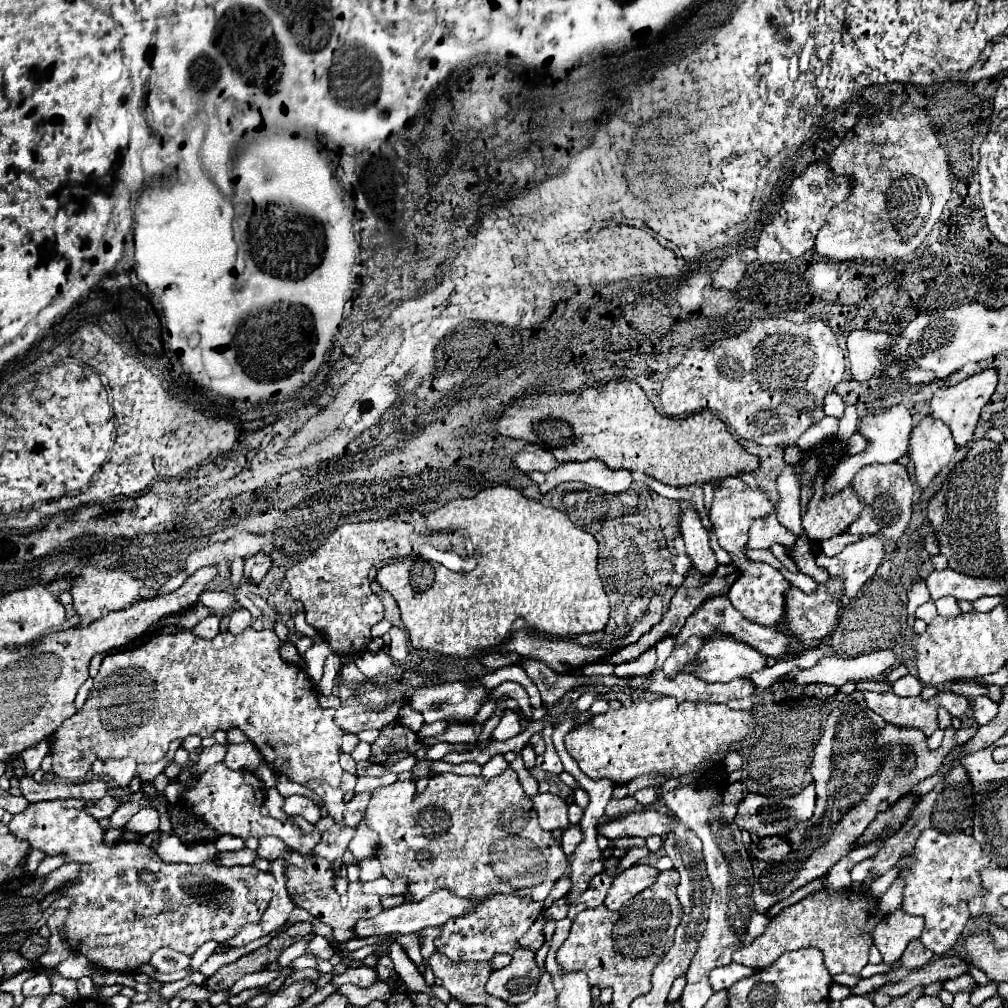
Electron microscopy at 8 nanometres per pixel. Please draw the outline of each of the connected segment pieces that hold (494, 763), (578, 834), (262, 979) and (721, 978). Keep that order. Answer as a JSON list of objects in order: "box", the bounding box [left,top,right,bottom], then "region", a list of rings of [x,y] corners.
[{"box":[482,755,508,781],"region":[[[494,755],[486,765],[482,765],[482,777],[486,781],[490,781],[490,779],[502,775],[506,771],[506,767],[508,767],[508,763],[504,761],[504,757],[502,755]]]},{"box":[562,825,584,861],"region":[[[572,825],[572,827],[568,827],[568,829],[562,833],[562,849],[564,849],[568,861],[570,861],[574,849],[578,847],[578,843],[580,843],[582,839],[584,839],[584,833],[582,833],[580,825]]]},{"box":[228,969,282,995],"region":[[[264,969],[264,971],[252,973],[252,975],[244,975],[244,977],[242,977],[240,981],[236,981],[236,983],[232,985],[232,989],[228,989],[228,991],[230,991],[230,995],[236,995],[236,993],[240,993],[240,991],[244,991],[244,989],[250,989],[250,987],[264,987],[264,985],[272,983],[274,979],[278,979],[278,977],[282,977],[280,971]]]},{"box":[710,963,754,991],"region":[[[730,963],[728,967],[712,969],[712,971],[710,971],[710,983],[712,983],[712,989],[714,989],[714,991],[722,991],[722,989],[728,989],[732,983],[740,981],[740,977],[746,977],[746,975],[750,975],[750,973],[754,973],[754,969],[744,967],[744,965]]]}]

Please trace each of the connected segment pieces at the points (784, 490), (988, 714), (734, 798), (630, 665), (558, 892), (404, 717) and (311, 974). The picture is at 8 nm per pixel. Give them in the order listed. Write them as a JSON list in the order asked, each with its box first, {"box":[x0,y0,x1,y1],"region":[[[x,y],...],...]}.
[{"box":[778,465,804,537],"region":[[[786,465],[778,475],[778,493],[778,521],[796,537],[800,537],[804,533],[800,525],[800,483],[796,479],[796,471],[792,465]]]},{"box":[972,695,998,725],"region":[[[986,695],[974,699],[972,711],[974,711],[974,719],[978,721],[978,725],[986,725],[986,723],[990,723],[990,721],[998,715],[998,707],[996,707],[996,703],[990,701]]]},{"box":[724,781,742,805],"region":[[[742,781],[730,783],[724,791],[724,803],[726,805],[738,805],[742,801]]]},{"box":[614,647,656,677],"region":[[[650,647],[638,659],[628,661],[628,663],[620,663],[616,667],[614,675],[618,675],[618,677],[626,677],[626,675],[646,675],[646,673],[652,673],[654,667],[656,667],[656,649]]]},{"box":[542,866,570,911],"region":[[[568,866],[567,871],[562,875],[562,877],[555,883],[552,891],[548,895],[548,897],[545,899],[544,907],[542,911],[545,911],[554,901],[557,901],[558,899],[561,899],[565,896],[565,894],[570,889],[570,868]]]},{"box":[398,703,424,733],"region":[[[410,703],[400,709],[398,721],[400,721],[402,725],[406,725],[408,729],[412,729],[414,733],[418,733],[418,731],[422,729],[422,725],[424,725],[424,717],[422,717],[418,711],[414,711],[414,709],[410,707]]]},{"box":[280,969,322,989],"region":[[[302,969],[300,971],[295,971],[294,975],[291,975],[284,980],[280,989],[286,987],[286,985],[290,985],[290,983],[294,983],[294,981],[299,981],[305,978],[319,979],[321,975],[322,973],[317,969]]]}]

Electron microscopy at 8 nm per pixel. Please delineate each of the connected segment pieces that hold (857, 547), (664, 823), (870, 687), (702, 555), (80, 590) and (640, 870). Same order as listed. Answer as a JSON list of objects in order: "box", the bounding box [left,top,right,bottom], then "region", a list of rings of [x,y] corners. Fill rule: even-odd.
[{"box":[816,535,884,597],"region":[[[878,535],[862,537],[848,545],[840,555],[826,557],[816,555],[816,565],[826,569],[830,575],[844,575],[846,597],[856,597],[860,587],[876,573],[884,559],[884,541]]]},{"box":[598,811,676,839],"region":[[[642,811],[642,813],[628,813],[616,819],[610,819],[598,825],[598,833],[606,839],[620,839],[620,837],[642,837],[648,839],[650,835],[666,835],[676,825],[676,817],[662,815],[658,811]]]},{"box":[858,681,892,693],"region":[[[868,681],[868,683],[858,683],[858,689],[861,692],[876,691],[876,693],[884,693],[884,691],[892,689],[892,683],[886,683],[886,681]]]},{"box":[680,505,718,575],"region":[[[692,505],[686,507],[680,515],[680,531],[684,537],[686,553],[692,559],[692,565],[698,571],[704,571],[704,575],[710,575],[718,565],[716,555],[708,543],[708,529],[702,525],[702,517]]]},{"box":[72,565,144,627],"region":[[[84,565],[80,577],[72,583],[72,607],[80,615],[80,627],[88,627],[90,623],[98,621],[104,611],[120,611],[130,607],[132,603],[140,601],[140,589],[144,587],[142,579],[136,575],[130,575],[122,571],[120,567],[96,567],[96,565]]]},{"box":[604,865,660,911],"region":[[[632,865],[630,869],[626,869],[624,873],[620,873],[614,879],[604,905],[610,911],[618,911],[634,895],[638,895],[644,889],[652,887],[654,881],[656,881],[656,877],[658,877],[658,873],[660,871],[656,867],[650,867],[650,865]]]}]

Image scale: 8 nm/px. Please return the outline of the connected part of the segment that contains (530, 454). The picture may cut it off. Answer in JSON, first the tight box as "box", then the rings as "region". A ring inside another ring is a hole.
{"box":[514,449,556,471],"region":[[[534,449],[534,451],[520,451],[520,455],[516,455],[514,465],[520,471],[550,471],[552,467],[556,467],[556,459],[550,451]]]}

